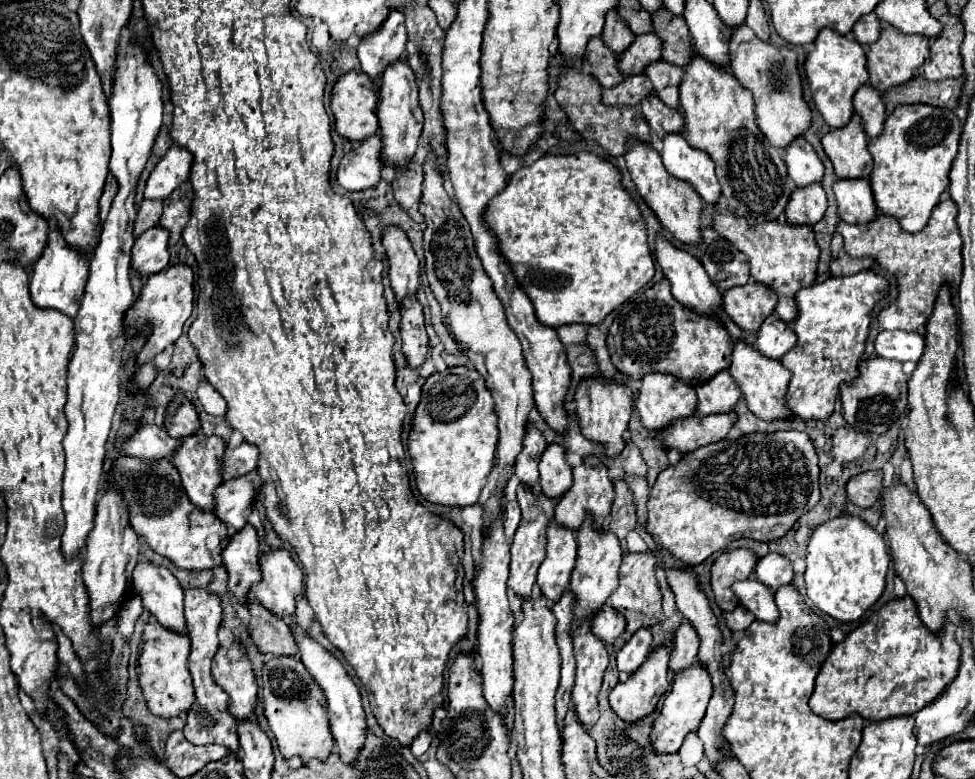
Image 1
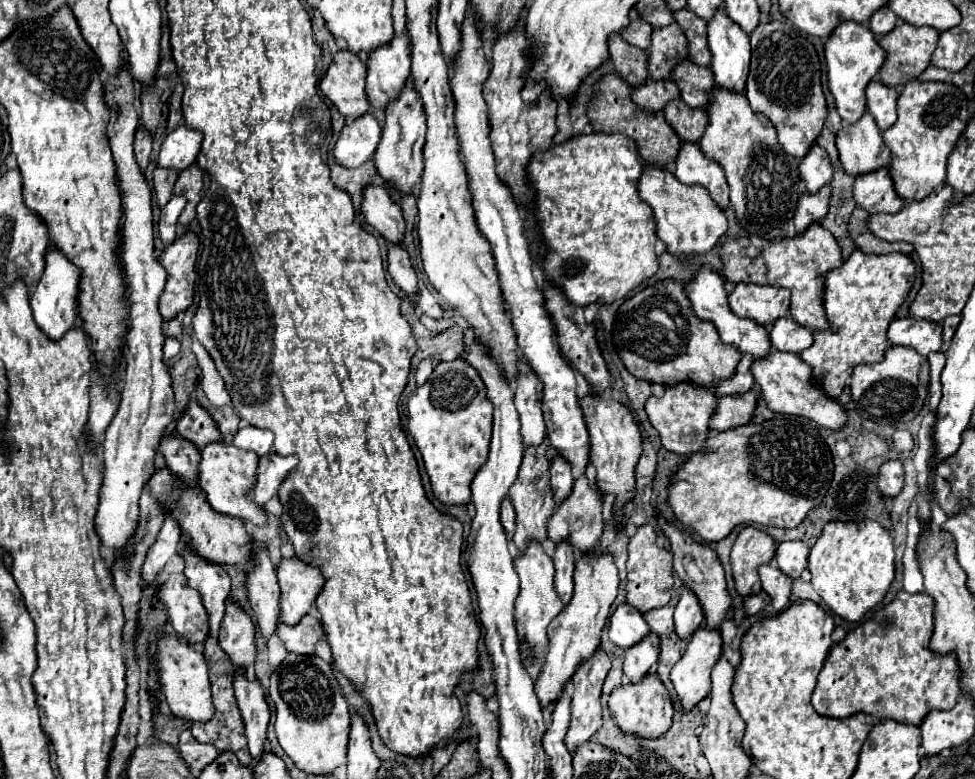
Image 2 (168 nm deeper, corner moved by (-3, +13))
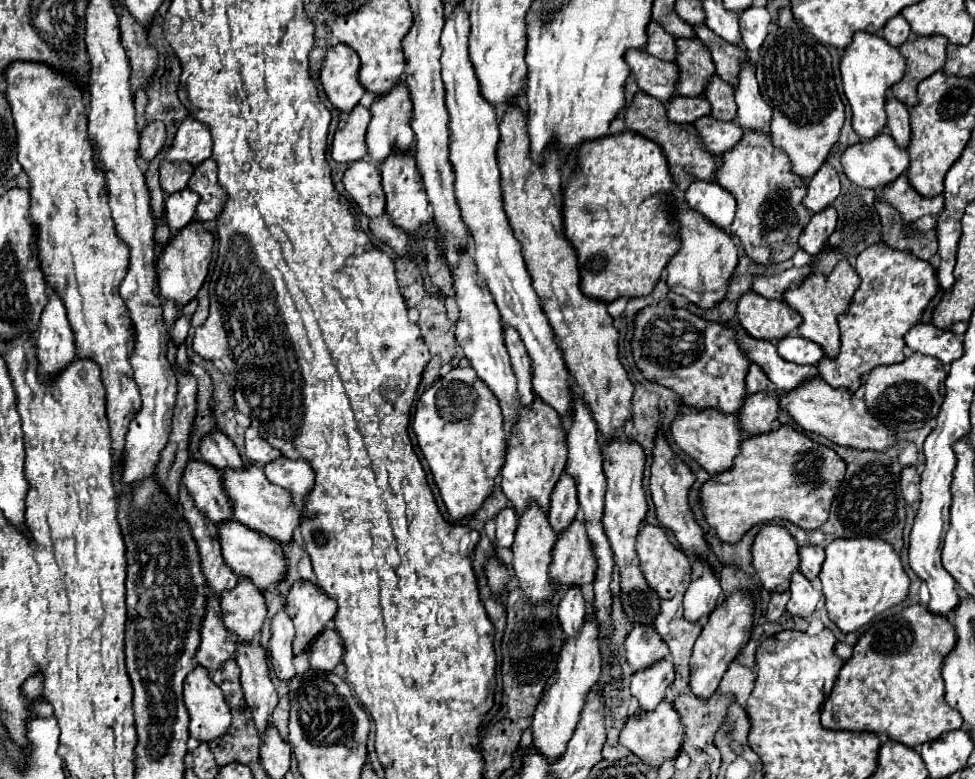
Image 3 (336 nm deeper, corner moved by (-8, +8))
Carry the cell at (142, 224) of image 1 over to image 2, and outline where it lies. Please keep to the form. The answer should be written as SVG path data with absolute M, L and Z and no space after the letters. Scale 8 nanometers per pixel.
M155 167L155 171L153 171L153 191L155 191L159 207L163 207L171 199L177 175L179 175L179 171L175 171L175 169Z

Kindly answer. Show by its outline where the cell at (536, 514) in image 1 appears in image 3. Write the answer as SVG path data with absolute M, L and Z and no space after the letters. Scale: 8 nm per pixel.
M536 398L534 404L530 408L524 408L520 414L520 420L518 420L510 440L508 440L506 462L502 468L502 490L504 490L506 498L510 500L510 504L516 508L516 514L522 516L530 508L532 502L536 502L548 514L550 494L554 490L554 484L562 476L564 468L566 468L566 430L562 428L562 418L554 412L554 408L550 408L540 398Z

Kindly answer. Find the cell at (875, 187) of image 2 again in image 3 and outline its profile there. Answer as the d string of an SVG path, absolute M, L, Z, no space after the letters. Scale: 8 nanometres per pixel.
M906 174L898 176L892 184L888 184L888 188L882 188L882 192L876 198L888 200L888 204L892 204L892 208L896 208L900 212L904 222L914 222L920 216L940 214L944 210L944 198L942 196L922 198L908 184Z

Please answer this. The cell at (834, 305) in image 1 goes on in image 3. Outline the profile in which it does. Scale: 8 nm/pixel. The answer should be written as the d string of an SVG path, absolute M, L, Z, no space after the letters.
M874 244L858 254L856 272L862 282L854 292L850 308L840 314L838 320L842 330L840 352L836 358L824 356L818 366L820 378L824 378L830 386L848 388L852 394L860 388L862 376L874 366L888 366L904 360L904 334L920 320L926 304L938 290L930 262L916 258L908 250L890 250L884 244Z

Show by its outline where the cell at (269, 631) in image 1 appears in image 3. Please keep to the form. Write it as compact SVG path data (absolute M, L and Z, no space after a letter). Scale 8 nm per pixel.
M328 624L324 632L316 640L312 640L312 646L308 646L308 652L304 652L312 670L332 672L344 656L342 642L334 630L334 624Z

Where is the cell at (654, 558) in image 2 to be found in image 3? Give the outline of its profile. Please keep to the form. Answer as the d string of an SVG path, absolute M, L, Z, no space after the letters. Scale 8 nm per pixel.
M646 524L642 526L642 530L638 532L638 540L636 540L636 552L640 558L640 568L644 572L644 578L648 580L648 586L652 588L652 592L656 592L656 596L660 596L660 600L670 600L676 594L684 594L688 584L690 584L690 558L684 556L682 550L674 548L664 532L664 528L660 526L652 526Z

